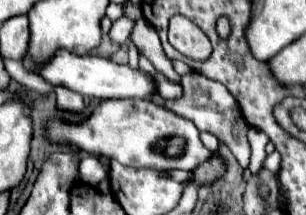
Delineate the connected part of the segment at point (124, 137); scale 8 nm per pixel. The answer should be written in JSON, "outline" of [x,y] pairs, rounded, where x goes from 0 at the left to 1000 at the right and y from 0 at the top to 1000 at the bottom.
{"outline":[[[346,460],[261,581],[183,553],[157,591],[157,656],[176,674],[222,656],[281,712],[340,721],[431,777],[641,786],[667,749],[667,674],[641,581],[477,460]]]}

